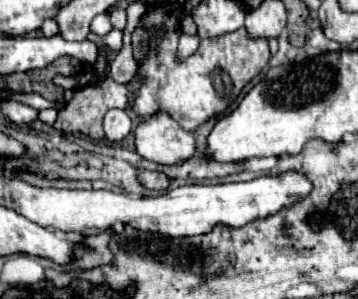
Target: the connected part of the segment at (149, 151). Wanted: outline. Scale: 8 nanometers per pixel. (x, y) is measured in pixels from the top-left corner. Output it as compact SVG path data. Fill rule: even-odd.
M157 113L137 125L135 147L143 159L161 165L181 165L195 155L197 141L171 115Z

